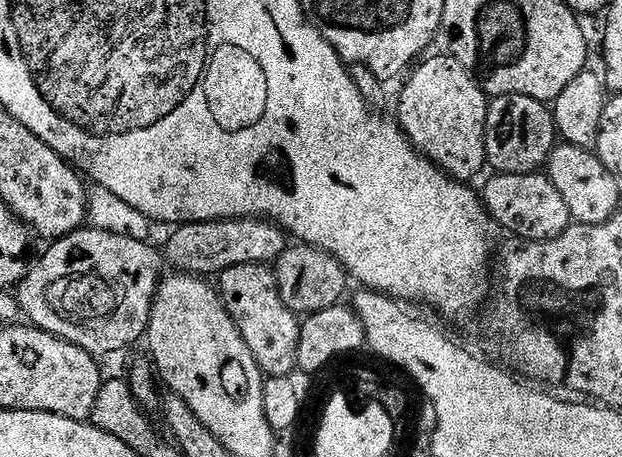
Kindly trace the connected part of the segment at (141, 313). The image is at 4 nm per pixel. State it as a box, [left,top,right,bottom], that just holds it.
[17,226,165,358]

